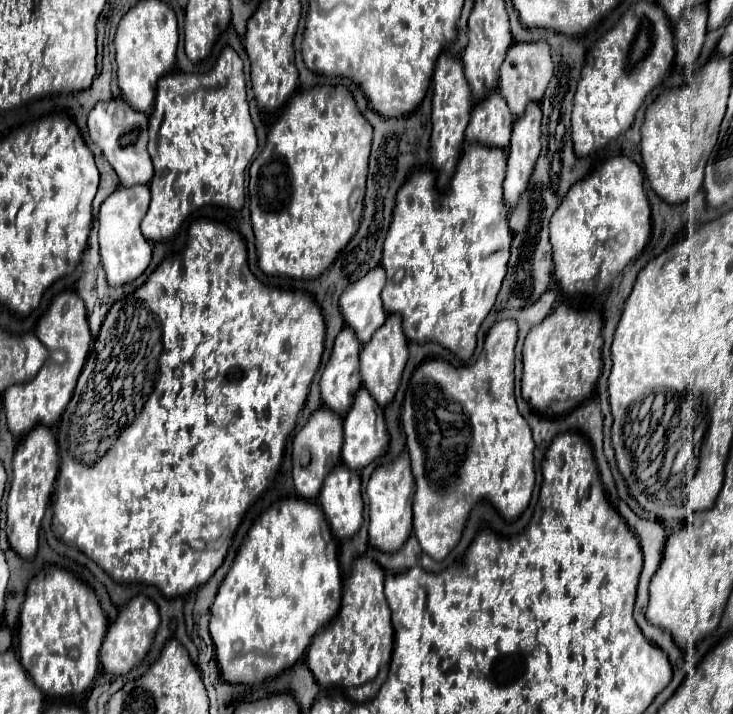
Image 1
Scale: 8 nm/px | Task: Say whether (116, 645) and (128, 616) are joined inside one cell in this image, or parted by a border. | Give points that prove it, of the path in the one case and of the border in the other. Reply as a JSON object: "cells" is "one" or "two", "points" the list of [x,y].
{"cells":"one","points":[[120,630]]}

